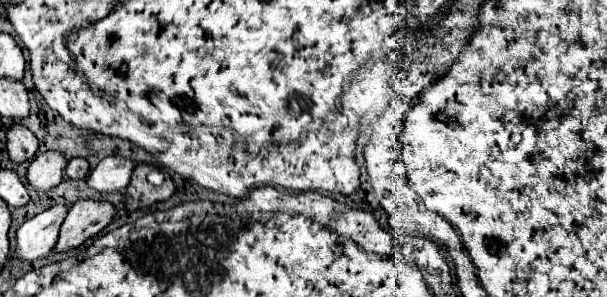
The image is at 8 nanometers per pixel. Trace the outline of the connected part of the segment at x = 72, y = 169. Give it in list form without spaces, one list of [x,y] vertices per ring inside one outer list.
[[[74,158],[68,162],[66,166],[66,176],[72,178],[72,180],[78,180],[78,178],[86,178],[88,176],[88,160],[84,158]]]

